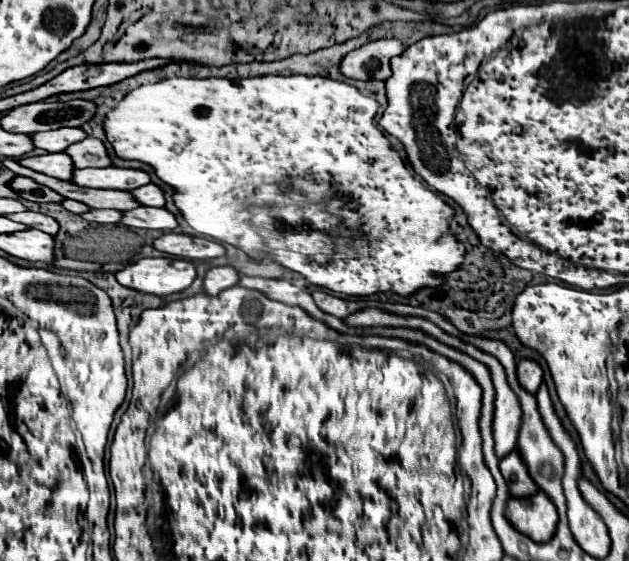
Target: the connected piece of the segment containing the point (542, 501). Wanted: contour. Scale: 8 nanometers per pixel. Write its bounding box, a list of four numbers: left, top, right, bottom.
[506,492,558,542]

